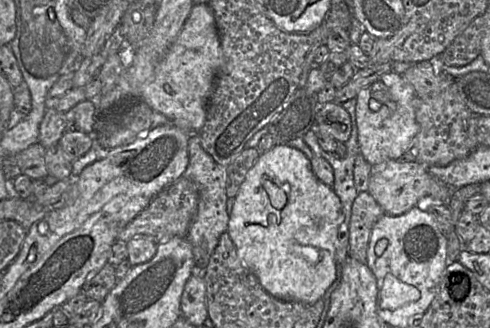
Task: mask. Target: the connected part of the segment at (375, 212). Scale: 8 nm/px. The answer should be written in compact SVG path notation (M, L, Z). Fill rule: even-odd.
M360 192L351 207L348 257L366 262L372 228L384 211L368 192Z

